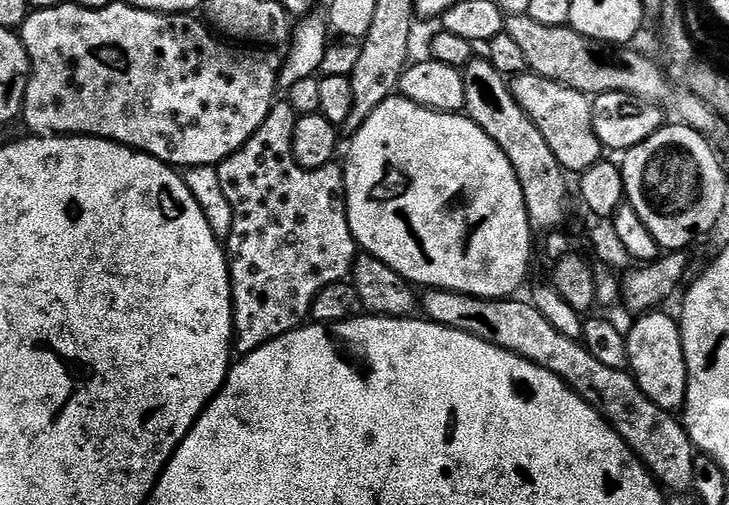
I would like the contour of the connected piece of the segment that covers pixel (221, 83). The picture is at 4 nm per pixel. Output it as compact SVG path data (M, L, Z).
M62 2L53 8L29 11L28 19L22 25L22 39L30 57L30 79L22 109L22 120L28 123L27 131L38 136L97 136L103 140L112 140L116 144L124 144L137 152L150 154L164 164L171 164L177 170L220 165L242 146L246 146L246 142L250 142L250 138L272 113L272 106L278 100L276 83L279 85L282 80L282 60L272 53L275 51L265 50L260 46L237 46L227 39L218 38L217 33L203 19L200 21L195 20L196 18L192 14L142 10L130 2L114 2L105 8L84 8L79 2Z

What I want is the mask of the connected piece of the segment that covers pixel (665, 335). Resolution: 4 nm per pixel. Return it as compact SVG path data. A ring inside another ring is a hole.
M653 310L641 315L640 320L627 335L630 371L649 398L659 406L677 410L690 396L688 370L690 357L684 352L684 339L680 333L677 317L667 316L664 310Z

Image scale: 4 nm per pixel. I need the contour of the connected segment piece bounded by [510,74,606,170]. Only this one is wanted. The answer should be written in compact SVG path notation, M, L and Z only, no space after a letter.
M520 74L513 80L516 81L511 81L510 84L512 95L538 126L538 130L542 130L550 150L554 150L558 162L564 169L587 170L602 160L606 148L601 144L600 135L596 132L598 117L592 109L593 97L535 74Z

